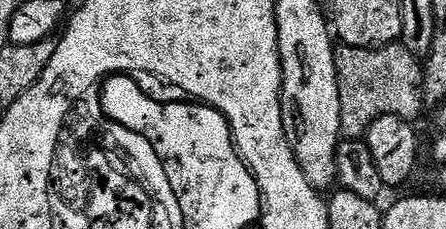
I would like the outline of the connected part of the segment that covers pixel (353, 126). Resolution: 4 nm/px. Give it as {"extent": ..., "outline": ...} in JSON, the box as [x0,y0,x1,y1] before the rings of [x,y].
{"extent":[334,44,423,139],"outline":[[[344,44],[334,49],[335,72],[339,80],[339,112],[341,132],[346,139],[364,139],[369,126],[379,116],[399,116],[417,120],[423,114],[423,66],[419,58],[404,46],[380,46],[377,50],[364,50]]]}

